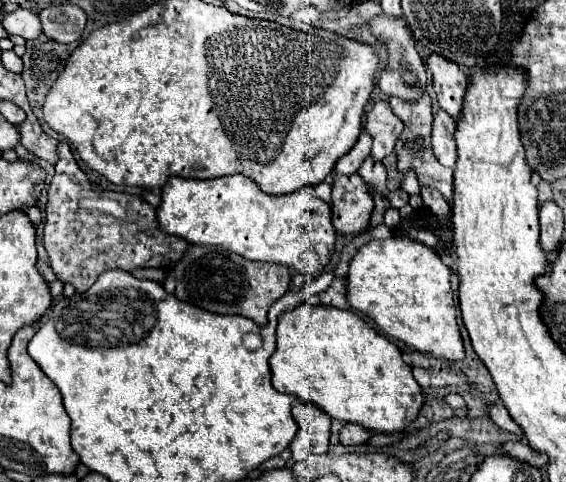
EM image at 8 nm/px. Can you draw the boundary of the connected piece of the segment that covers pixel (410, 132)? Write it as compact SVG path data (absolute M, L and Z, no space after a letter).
M425 93L423 99L417 105L407 105L401 99L391 99L389 107L395 111L395 115L399 115L399 119L403 121L405 129L399 135L399 141L395 147L395 155L397 155L397 173L399 177L405 177L405 173L413 171L417 175L417 181L421 187L431 187L441 191L441 195L445 197L447 203L451 203L451 193L453 193L453 171L449 167L443 167L437 157L433 155L433 147L431 147L431 123L433 123L433 113L431 113L431 99Z

